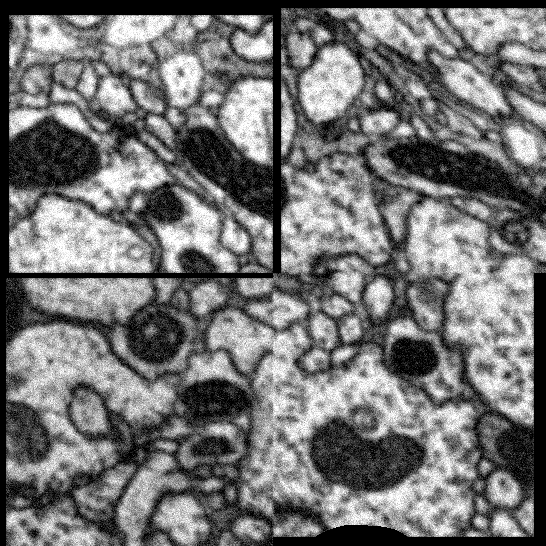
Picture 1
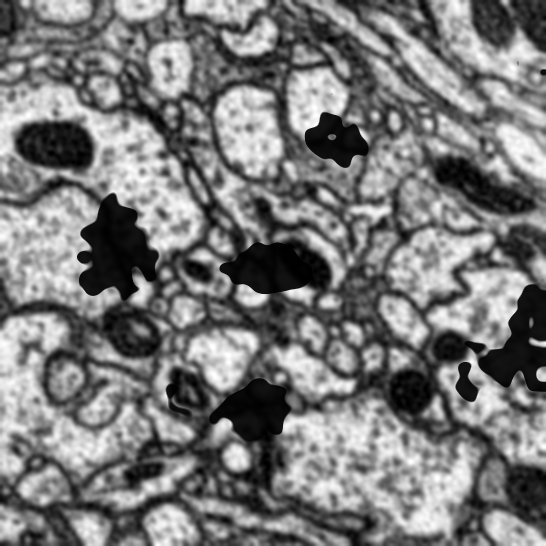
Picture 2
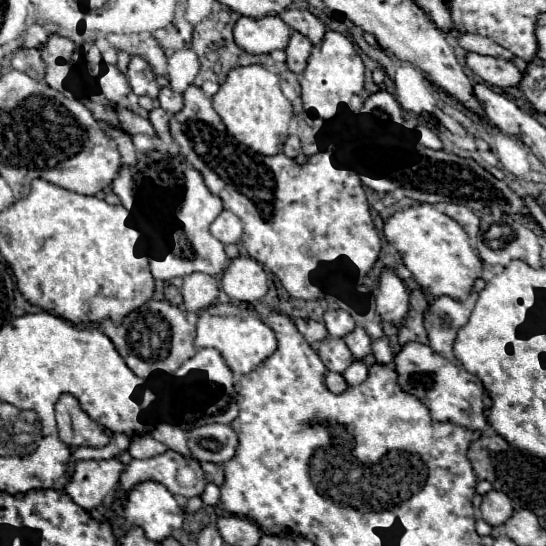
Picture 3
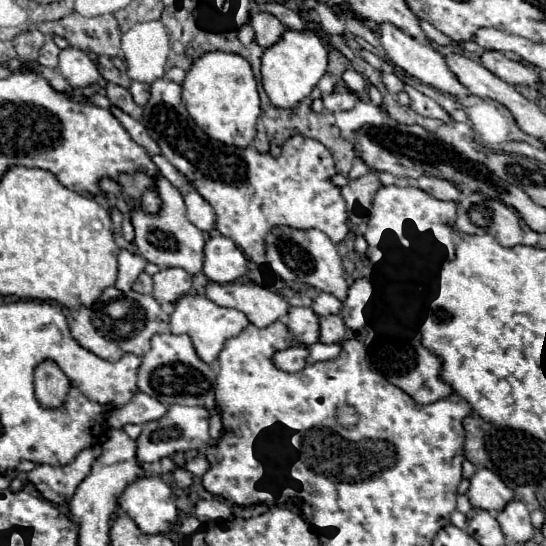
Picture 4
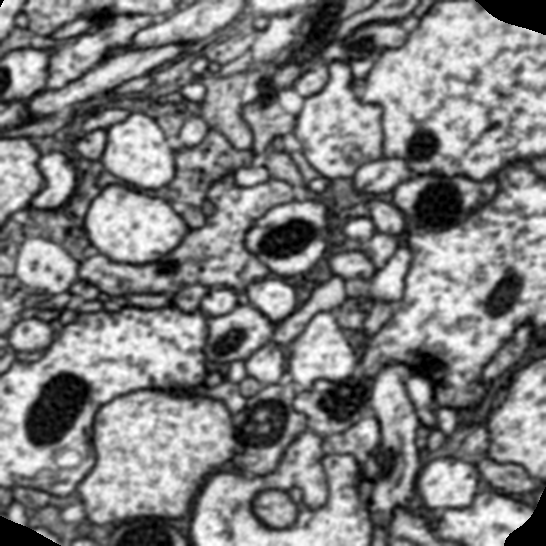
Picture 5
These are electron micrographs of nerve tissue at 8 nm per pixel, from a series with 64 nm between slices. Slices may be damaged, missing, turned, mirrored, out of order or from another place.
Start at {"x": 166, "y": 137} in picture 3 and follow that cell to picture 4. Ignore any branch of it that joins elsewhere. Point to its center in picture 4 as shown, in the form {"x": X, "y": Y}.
{"x": 121, "y": 98}

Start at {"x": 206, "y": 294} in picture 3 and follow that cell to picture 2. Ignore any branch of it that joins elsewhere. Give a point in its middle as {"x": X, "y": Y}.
{"x": 186, "y": 312}

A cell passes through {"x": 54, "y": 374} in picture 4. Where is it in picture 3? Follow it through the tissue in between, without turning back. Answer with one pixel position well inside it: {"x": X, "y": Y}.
{"x": 76, "y": 428}

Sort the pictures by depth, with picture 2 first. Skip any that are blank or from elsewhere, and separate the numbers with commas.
2, 5, 4, 1, 3

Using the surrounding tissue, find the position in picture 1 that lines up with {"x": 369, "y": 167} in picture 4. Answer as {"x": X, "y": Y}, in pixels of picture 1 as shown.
{"x": 404, "y": 187}

